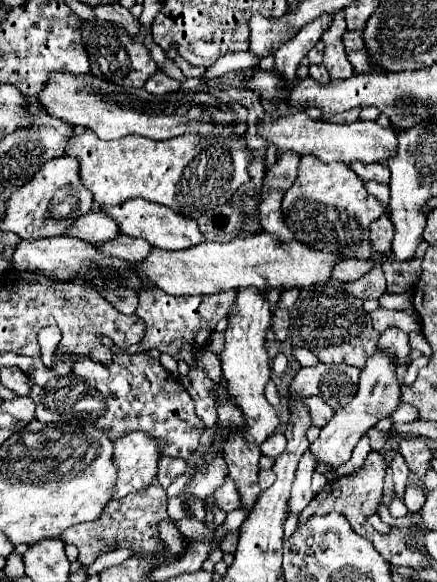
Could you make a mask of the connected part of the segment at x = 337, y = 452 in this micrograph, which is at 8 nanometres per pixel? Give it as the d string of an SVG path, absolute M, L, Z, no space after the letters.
M375 351L361 375L359 375L359 389L357 395L351 399L351 403L347 403L345 407L337 409L335 415L331 417L331 421L321 429L321 435L317 439L317 443L311 443L309 449L313 451L317 461L325 461L331 467L339 467L341 463L347 463L351 459L351 453L355 449L355 445L361 441L361 437L377 425L377 421L391 417L391 413L397 409L399 405L399 381L397 381L397 367L393 367L393 359L389 359L389 355L381 355L381 351Z

